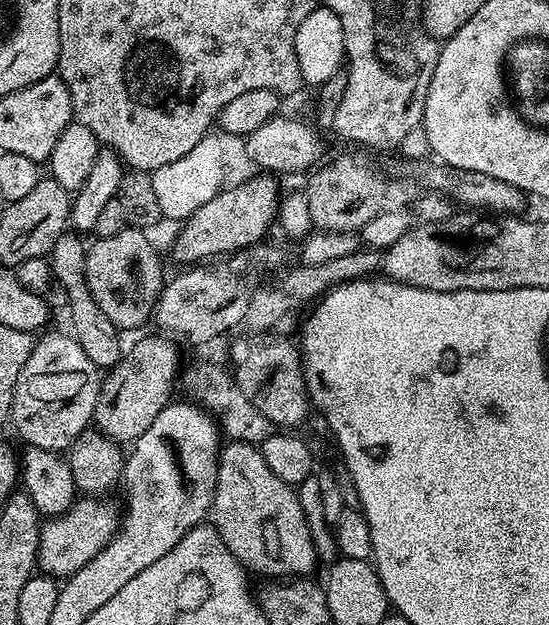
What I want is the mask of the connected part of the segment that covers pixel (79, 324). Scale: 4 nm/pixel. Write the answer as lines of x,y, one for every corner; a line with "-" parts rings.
66,233
58,237
58,241
53,245
50,252
50,262
52,264
52,274
55,282
68,294
67,310
72,311
72,329
71,334
80,343
82,349
86,351
86,356
99,369
111,369
120,360
122,346
118,336
118,328
106,313
94,301
90,293
88,283
84,279
84,270
86,269
86,243
80,239
81,236
76,233

